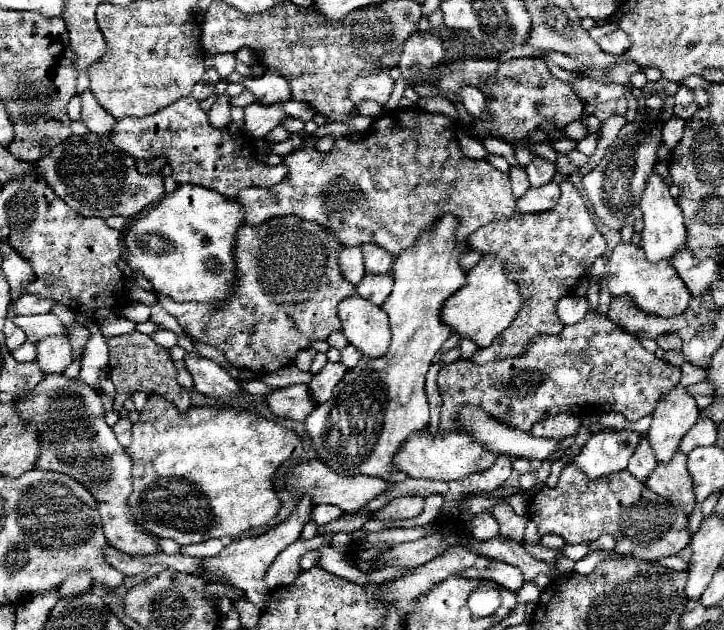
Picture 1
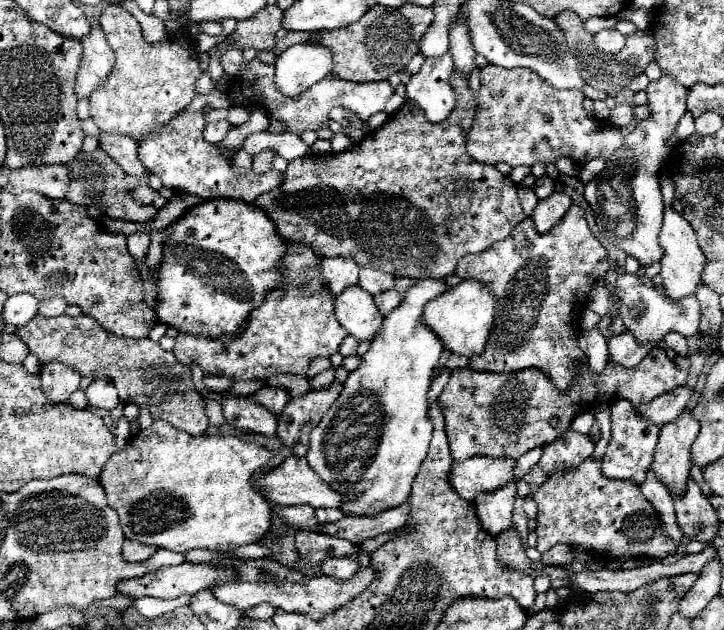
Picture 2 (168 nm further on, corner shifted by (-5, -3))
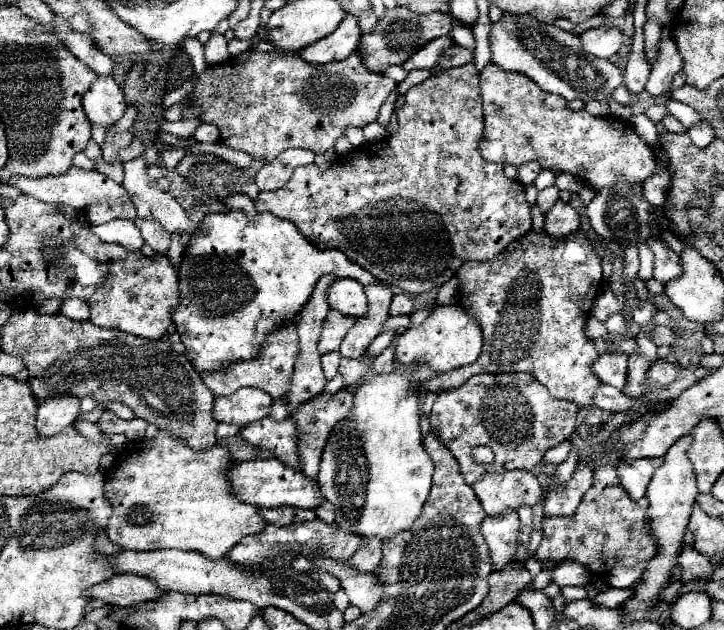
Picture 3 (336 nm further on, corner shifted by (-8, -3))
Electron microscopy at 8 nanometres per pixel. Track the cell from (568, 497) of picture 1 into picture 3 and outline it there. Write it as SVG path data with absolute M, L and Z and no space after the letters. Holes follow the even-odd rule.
M600 466L594 472L590 490L584 494L576 516L544 516L542 518L544 538L540 542L536 558L546 560L576 560L594 574L606 574L610 564L634 568L656 556L656 542L652 540L652 526L648 520L648 500L638 502L620 488L614 466Z

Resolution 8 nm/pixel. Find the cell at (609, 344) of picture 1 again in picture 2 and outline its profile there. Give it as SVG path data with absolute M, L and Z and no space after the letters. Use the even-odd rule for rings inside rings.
M653 348L637 368L621 368L619 364L605 366L603 374L593 374L587 366L583 368L581 384L561 394L541 376L541 372L473 372L453 370L447 386L439 396L439 408L445 418L445 432L455 462L463 462L473 456L489 458L521 458L525 452L551 444L561 438L571 420L583 410L595 410L601 404L613 404L617 398L625 398L631 404L649 402L663 392L683 386L687 370L675 366L667 358L663 348Z

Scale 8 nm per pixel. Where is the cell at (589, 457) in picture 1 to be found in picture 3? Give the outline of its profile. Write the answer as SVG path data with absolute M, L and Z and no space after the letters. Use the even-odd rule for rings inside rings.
M640 458L632 460L632 464L624 464L624 460L620 460L616 466L620 486L628 492L632 500L640 500L646 494L648 482L660 464L662 458Z

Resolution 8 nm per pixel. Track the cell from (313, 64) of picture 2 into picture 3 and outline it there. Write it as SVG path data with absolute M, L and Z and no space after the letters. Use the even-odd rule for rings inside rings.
M348 14L332 34L320 38L318 42L310 44L308 48L302 48L298 52L298 56L310 64L346 60L358 48L358 40L360 40L360 28L358 28L356 16Z

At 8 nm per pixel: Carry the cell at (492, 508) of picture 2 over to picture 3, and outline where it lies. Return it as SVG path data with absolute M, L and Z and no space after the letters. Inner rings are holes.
M508 512L508 516L488 516L482 522L482 536L490 548L494 570L516 560L516 544L518 544L520 520L516 512Z

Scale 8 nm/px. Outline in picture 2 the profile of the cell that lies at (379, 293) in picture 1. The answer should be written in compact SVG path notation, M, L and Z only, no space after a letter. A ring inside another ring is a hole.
M387 290L387 292L375 296L375 304L377 304L377 308L379 308L379 312L381 312L383 316L387 316L387 314L389 314L393 308L397 308L401 302L403 302L403 294L397 292L397 290Z

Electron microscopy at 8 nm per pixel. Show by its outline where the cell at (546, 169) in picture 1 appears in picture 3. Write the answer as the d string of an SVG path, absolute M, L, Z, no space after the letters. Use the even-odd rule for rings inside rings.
M556 186L544 188L544 190L538 192L538 200L536 200L536 204L540 206L542 212L548 212L548 210L554 206L554 202L558 200L558 196L560 196L560 190L558 190Z

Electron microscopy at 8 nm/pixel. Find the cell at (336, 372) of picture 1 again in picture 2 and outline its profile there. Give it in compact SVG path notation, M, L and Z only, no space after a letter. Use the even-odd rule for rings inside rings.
M331 384L323 392L307 392L305 396L291 398L285 410L279 416L277 436L285 448L293 452L297 458L305 458L309 450L309 434L321 422L323 414L341 394L341 384ZM285 418L289 420L283 420Z

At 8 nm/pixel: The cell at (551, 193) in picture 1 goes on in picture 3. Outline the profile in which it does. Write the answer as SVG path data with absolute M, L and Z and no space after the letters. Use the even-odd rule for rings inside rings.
M558 200L558 202L546 212L544 230L546 230L550 236L556 236L556 238L570 236L572 232L578 230L578 226L580 226L580 216L578 216L578 212L576 212L568 202Z

